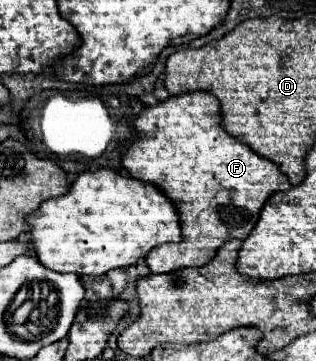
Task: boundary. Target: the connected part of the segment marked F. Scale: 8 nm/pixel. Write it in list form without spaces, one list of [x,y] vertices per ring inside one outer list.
[[[191,91],[183,95],[171,95],[157,105],[145,107],[141,115],[133,119],[133,127],[137,131],[137,141],[133,141],[121,153],[121,165],[125,171],[139,181],[153,183],[175,203],[175,209],[181,219],[181,241],[165,243],[145,257],[145,263],[151,273],[169,273],[183,267],[201,267],[205,265],[213,253],[229,239],[243,239],[255,227],[259,211],[267,197],[275,191],[285,191],[291,183],[285,175],[267,159],[253,153],[245,143],[231,137],[221,125],[219,101],[207,91]]]

